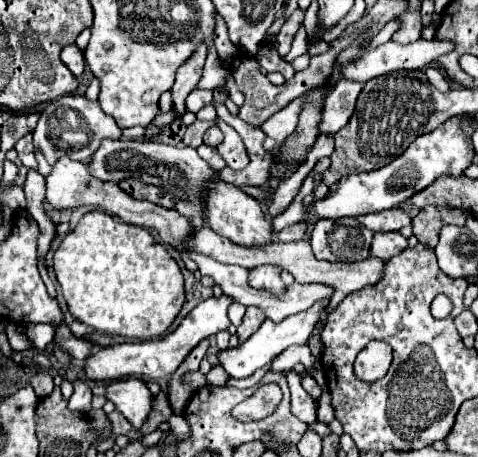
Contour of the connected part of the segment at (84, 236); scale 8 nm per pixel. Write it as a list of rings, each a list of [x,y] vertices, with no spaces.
[[[86,212],[78,226],[66,234],[58,250],[54,252],[54,272],[62,286],[70,314],[86,326],[112,336],[128,336],[138,340],[150,340],[162,336],[178,316],[184,304],[184,280],[178,262],[170,256],[166,246],[154,240],[154,236],[126,222],[118,222],[106,212]]]

